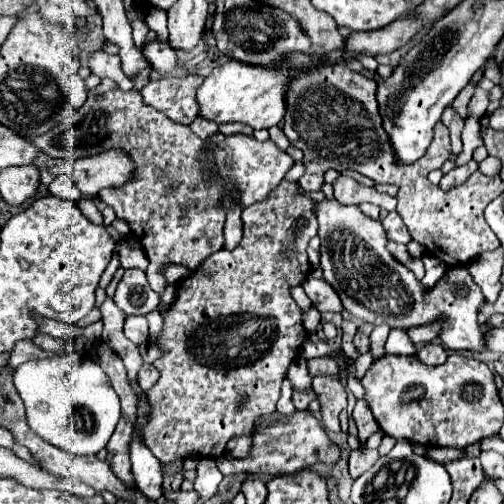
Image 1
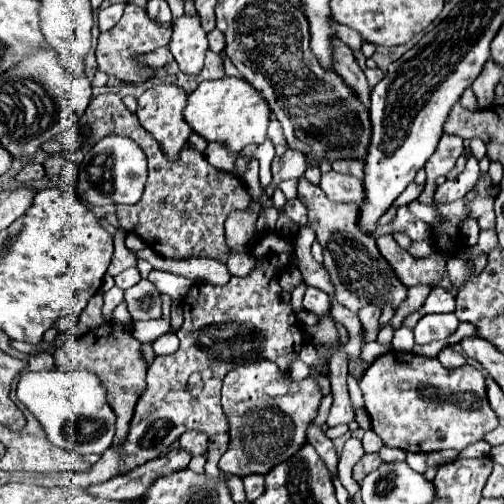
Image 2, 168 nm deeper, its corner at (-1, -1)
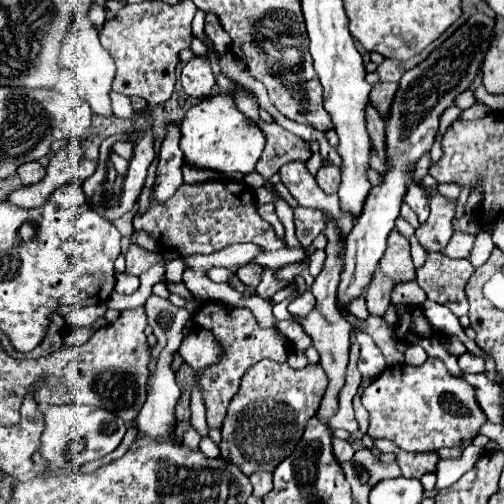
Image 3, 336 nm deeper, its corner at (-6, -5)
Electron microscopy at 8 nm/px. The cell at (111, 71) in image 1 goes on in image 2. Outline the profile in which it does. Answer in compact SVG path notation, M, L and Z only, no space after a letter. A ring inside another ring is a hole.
M159 47L159 49L155 49L155 51L147 53L147 55L139 55L139 63L151 67L153 71L169 65L171 61L173 61L173 57L171 57L171 53L169 53L167 47Z

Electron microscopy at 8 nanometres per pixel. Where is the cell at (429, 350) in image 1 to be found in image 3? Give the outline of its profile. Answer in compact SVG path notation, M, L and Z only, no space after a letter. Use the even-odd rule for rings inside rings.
M464 353L458 357L458 365L462 371L466 373L484 373L486 367L484 367L484 359L482 357L476 357L472 353Z

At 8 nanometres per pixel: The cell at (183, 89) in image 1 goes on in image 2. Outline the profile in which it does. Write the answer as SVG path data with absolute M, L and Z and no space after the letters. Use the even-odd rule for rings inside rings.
M161 83L161 85L149 87L137 99L137 117L139 117L141 125L145 129L149 129L149 133L153 133L153 137L163 145L163 149L169 157L177 157L179 149L183 147L183 143L187 143L187 139L191 135L191 127L187 125L187 121L183 117L187 99L189 99L189 93L183 87L173 85L173 83Z

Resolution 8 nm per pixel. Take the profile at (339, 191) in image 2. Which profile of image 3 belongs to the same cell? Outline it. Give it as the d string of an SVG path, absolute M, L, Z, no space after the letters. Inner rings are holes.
M324 165L318 169L316 173L316 183L320 185L322 191L326 193L336 193L338 185L340 185L340 169L334 165Z

